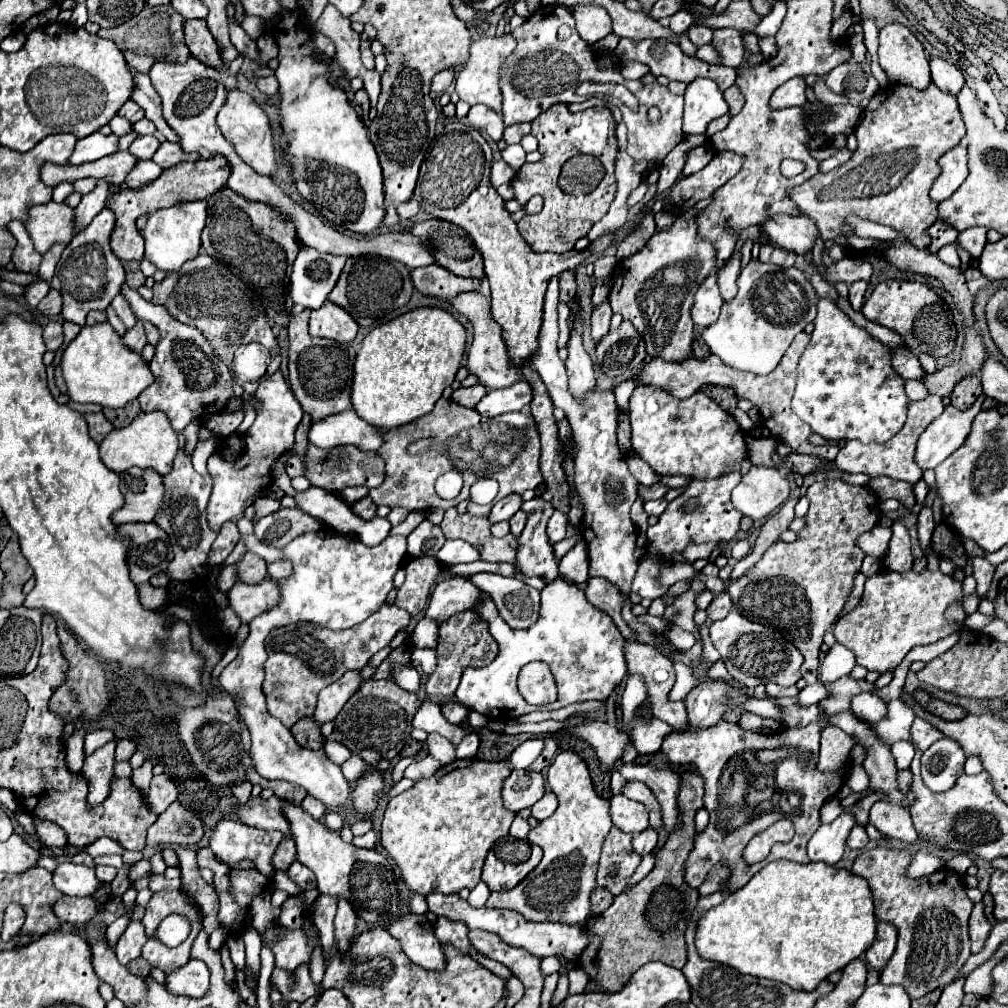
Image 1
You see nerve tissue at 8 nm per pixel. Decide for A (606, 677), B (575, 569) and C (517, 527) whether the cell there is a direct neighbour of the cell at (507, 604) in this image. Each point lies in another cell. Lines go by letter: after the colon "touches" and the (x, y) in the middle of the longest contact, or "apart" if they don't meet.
A: touches (506, 621)
B: apart
C: apart

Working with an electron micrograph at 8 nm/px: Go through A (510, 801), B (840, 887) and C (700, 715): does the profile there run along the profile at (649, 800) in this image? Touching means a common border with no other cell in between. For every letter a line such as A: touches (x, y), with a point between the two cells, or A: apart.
A: apart
B: apart
C: apart

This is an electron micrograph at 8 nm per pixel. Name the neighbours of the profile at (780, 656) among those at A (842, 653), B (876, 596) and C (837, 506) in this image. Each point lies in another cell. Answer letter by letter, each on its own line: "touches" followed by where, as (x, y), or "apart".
A: apart
B: apart
C: touches (778, 633)

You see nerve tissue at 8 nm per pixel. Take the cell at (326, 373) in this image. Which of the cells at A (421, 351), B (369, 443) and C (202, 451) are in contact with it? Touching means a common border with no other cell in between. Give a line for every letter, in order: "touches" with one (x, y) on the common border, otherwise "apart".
A: touches (352, 378)
B: touches (331, 414)
C: apart

